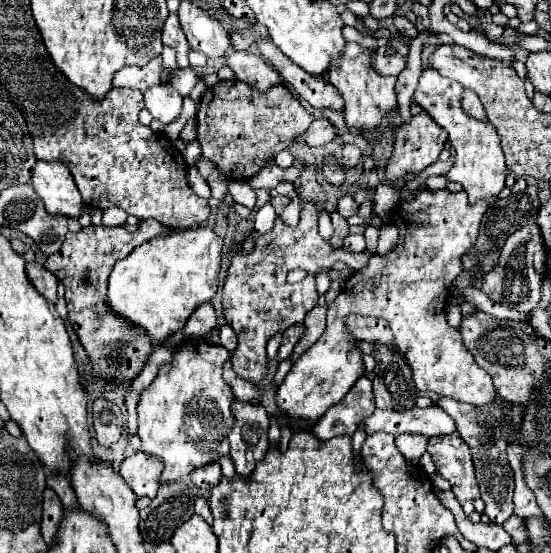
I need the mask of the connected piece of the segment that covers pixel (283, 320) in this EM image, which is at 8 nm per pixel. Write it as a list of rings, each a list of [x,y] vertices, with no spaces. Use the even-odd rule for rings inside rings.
[[[313,203],[303,205],[301,209],[301,221],[297,227],[287,227],[281,219],[277,219],[275,227],[271,233],[261,235],[257,231],[251,231],[249,235],[255,235],[255,251],[251,255],[243,255],[241,251],[233,257],[233,263],[227,271],[227,279],[223,285],[223,315],[227,319],[227,323],[233,327],[233,331],[237,333],[237,341],[239,347],[231,353],[231,361],[233,361],[233,369],[235,373],[239,373],[239,377],[251,381],[251,383],[259,383],[265,373],[265,361],[267,361],[267,353],[265,353],[265,345],[267,341],[275,335],[275,333],[283,333],[287,327],[301,323],[305,319],[305,315],[317,305],[317,291],[315,291],[315,273],[321,269],[331,269],[335,261],[339,259],[347,259],[347,265],[351,265],[355,271],[361,271],[363,267],[367,267],[369,259],[375,253],[355,253],[349,249],[333,249],[325,239],[321,239],[319,231],[317,231],[317,207]],[[293,269],[303,269],[307,271],[307,277],[299,283],[289,283],[287,281],[287,273]]]

